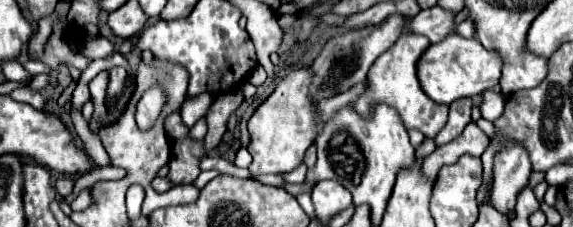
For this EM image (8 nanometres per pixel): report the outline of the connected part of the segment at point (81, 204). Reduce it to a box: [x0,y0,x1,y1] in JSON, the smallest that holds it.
[70,189,92,211]

